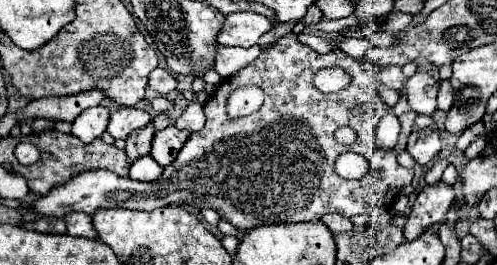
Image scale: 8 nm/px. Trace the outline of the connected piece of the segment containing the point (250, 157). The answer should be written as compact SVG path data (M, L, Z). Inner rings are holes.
M289 32L283 38L279 38L273 46L263 48L263 54L259 58L255 58L251 64L247 64L245 68L241 68L235 76L223 80L215 94L205 102L205 116L207 122L203 126L203 130L193 132L187 140L187 144L181 148L179 156L163 170L161 178L153 180L153 182L139 182L139 180L131 180L131 178L123 178L115 172L107 172L107 170L91 170L91 172L83 172L75 178L71 178L67 184L55 186L47 196L37 198L35 202L31 202L29 206L33 210L37 210L43 216L55 216L61 218L69 212L85 212L85 214L93 214L97 208L131 208L131 210L155 210L155 208L163 208L169 204L185 204L185 202L193 202L199 208L213 208L223 220L231 222L235 228L239 230L249 230L255 226L263 226L263 224L283 224L283 222L309 222L309 220L321 220L325 214L329 212L339 212L343 216L357 216L357 214L371 214L375 208L379 210L381 206L385 206L387 200L395 200L397 194L401 192L403 186L411 184L413 180L413 170L411 168L403 168L397 162L397 156L405 150L407 144L407 136L411 132L411 124L415 120L415 112L409 108L407 100L399 98L399 102L393 106L393 114L399 118L401 122L401 134L399 134L399 142L391 152L379 152L373 144L373 128L379 122L379 118L385 112L385 104L377 92L377 86L389 86L393 90L401 90L403 88L403 80L407 80L401 74L399 66L371 66L369 62L359 64L355 58L347 56L341 50L331 50L327 54L319 54L313 48L305 46L299 42L297 34ZM321 68L343 68L351 74L351 82L345 90L335 92L335 94L323 94L315 88L313 84L313 76L315 72L319 72ZM241 86L259 86L265 92L265 102L263 106L245 116L245 118L237 118L237 120L229 120L223 108L223 100L227 100L227 96ZM363 104L375 104L377 114L375 116L357 116L357 108L361 108ZM343 124L349 124L355 132L357 132L357 142L351 146L343 146L335 140L335 130ZM343 152L357 152L363 154L369 160L369 166L379 168L381 176L375 178L375 170L369 170L361 180L351 180L345 182L345 178L341 178L335 170L333 164L337 160L339 154Z

